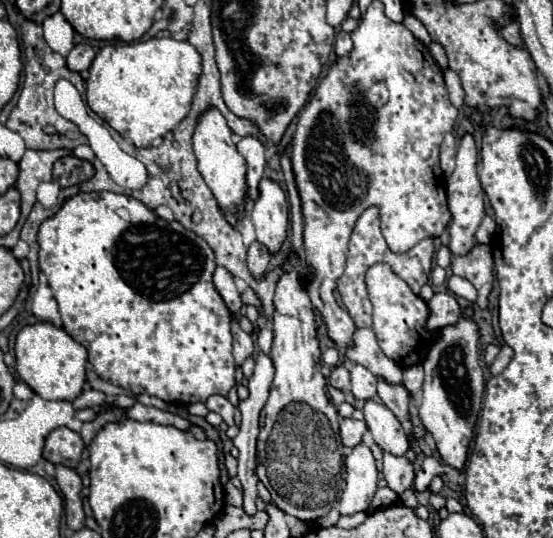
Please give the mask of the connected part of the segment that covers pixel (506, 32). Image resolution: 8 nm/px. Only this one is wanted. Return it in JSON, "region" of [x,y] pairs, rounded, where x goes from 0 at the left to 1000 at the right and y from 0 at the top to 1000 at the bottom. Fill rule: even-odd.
{"region":[[[922,41],[919,48],[904,52],[904,63],[915,78],[922,78],[929,86],[944,86],[944,63],[940,63],[940,48],[933,41]]]}

